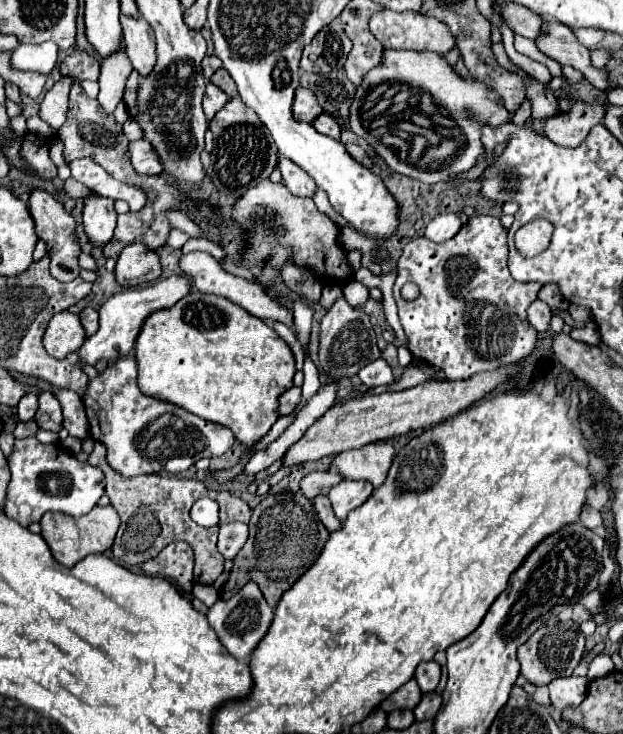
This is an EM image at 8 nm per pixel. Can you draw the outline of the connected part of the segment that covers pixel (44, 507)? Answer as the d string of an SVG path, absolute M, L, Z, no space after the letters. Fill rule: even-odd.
M36 437L16 439L8 455L10 483L6 489L4 513L22 527L40 521L46 511L60 511L70 517L86 515L104 495L104 473L90 463L80 463L62 445L44 445Z

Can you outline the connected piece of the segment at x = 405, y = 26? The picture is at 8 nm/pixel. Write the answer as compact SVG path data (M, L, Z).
M384 9L380 13L376 13L370 19L370 31L374 33L374 37L386 47L386 49L412 49L412 51L434 51L438 55L446 55L448 51L454 49L456 41L454 35L450 33L448 25L422 15L422 13L414 13L414 11L404 11L404 13L396 13L390 9Z

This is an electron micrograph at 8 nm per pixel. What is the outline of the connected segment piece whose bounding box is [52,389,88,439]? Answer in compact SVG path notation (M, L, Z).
M58 389L58 391L52 391L52 395L60 401L64 409L64 429L68 429L72 437L80 437L80 439L88 437L86 413L84 413L80 395L72 389Z

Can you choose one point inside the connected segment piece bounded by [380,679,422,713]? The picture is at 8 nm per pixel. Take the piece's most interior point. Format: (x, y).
(407, 697)

